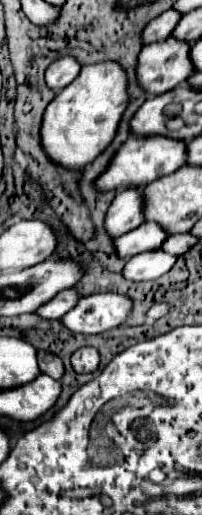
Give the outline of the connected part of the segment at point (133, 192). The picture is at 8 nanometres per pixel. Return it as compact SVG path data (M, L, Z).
M125 189L111 201L105 213L105 231L109 237L123 235L143 223L141 213L141 189Z

